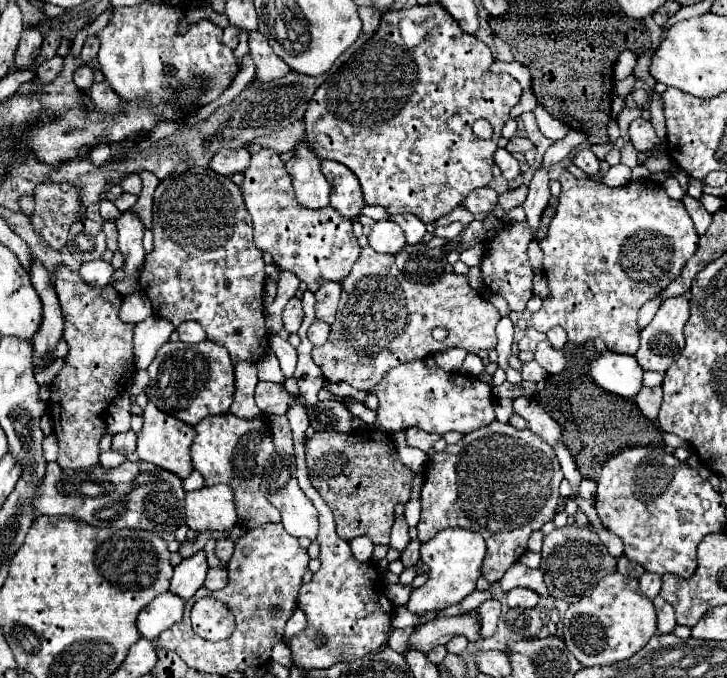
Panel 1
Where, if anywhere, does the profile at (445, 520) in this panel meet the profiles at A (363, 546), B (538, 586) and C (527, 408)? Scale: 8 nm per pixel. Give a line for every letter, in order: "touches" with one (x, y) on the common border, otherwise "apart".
A: apart
B: touches (507, 569)
C: touches (540, 438)

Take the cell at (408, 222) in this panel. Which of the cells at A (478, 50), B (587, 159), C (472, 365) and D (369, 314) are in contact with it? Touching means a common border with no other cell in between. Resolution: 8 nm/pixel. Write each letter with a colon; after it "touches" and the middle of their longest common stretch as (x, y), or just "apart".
A: touches (411, 214)
B: apart
C: apart
D: apart

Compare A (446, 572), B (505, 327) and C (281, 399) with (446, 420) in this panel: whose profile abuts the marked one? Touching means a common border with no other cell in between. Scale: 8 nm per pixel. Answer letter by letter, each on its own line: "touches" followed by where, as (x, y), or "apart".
A: apart
B: apart
C: apart

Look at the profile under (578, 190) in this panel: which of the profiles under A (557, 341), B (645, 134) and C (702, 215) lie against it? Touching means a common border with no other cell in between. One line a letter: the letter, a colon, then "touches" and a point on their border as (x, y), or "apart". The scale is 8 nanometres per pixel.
A: touches (562, 329)
B: apart
C: touches (690, 217)

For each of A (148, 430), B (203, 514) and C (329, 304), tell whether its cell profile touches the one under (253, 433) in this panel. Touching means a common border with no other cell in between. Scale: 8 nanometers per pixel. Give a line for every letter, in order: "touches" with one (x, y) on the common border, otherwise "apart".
A: touches (190, 448)
B: touches (233, 496)
C: apart

